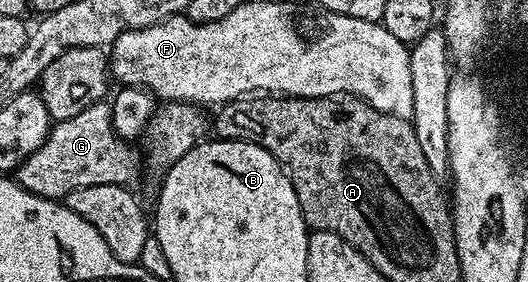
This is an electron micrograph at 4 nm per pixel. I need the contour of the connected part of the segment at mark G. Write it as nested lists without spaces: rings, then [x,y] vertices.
[[[103,99],[84,107],[80,115],[72,119],[55,121],[50,126],[50,133],[32,155],[16,170],[16,180],[20,187],[32,191],[32,195],[64,199],[80,187],[93,185],[133,186],[138,172],[143,172],[144,161],[134,150],[131,142],[118,136],[112,123],[111,102]]]

